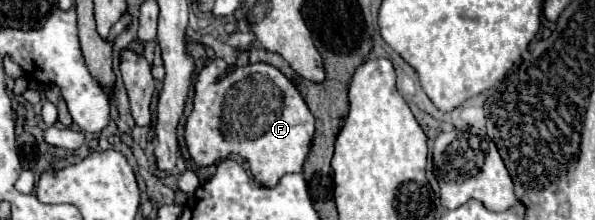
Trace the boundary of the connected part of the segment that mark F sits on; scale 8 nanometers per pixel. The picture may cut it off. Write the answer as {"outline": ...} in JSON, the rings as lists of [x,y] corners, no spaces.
{"outline":[[[214,58],[195,78],[193,110],[185,127],[185,141],[193,161],[205,167],[221,159],[227,159],[229,153],[237,153],[249,161],[253,177],[265,187],[277,185],[277,181],[285,173],[299,173],[309,153],[313,131],[315,131],[315,117],[311,115],[301,93],[279,69],[267,63],[245,65],[245,67],[237,67],[229,75],[227,73],[229,73],[229,65],[220,58]]]}

